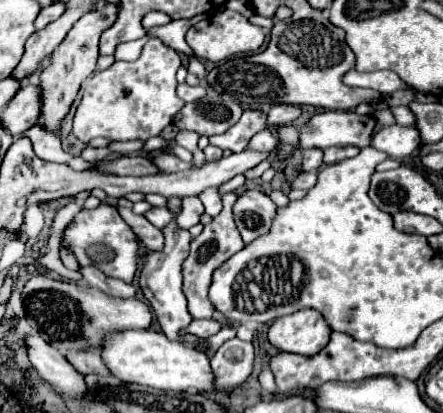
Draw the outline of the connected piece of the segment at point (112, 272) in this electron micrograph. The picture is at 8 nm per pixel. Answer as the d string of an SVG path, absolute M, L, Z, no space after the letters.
M101 202L93 210L81 210L63 230L61 246L75 254L79 266L87 266L87 264L97 266L107 276L119 278L123 282L133 282L135 278L139 264L139 248L141 248L139 236L123 222L115 206Z

